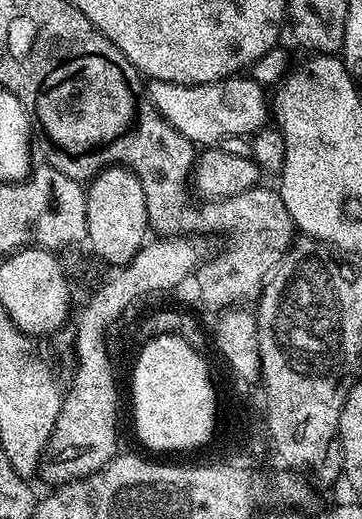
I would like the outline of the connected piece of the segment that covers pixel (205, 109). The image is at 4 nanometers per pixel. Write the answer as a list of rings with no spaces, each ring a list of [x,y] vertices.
[[[243,75],[214,81],[208,85],[178,85],[164,81],[151,81],[145,92],[155,104],[159,114],[181,135],[199,147],[215,147],[227,137],[250,138],[269,121],[269,97],[264,86]]]

